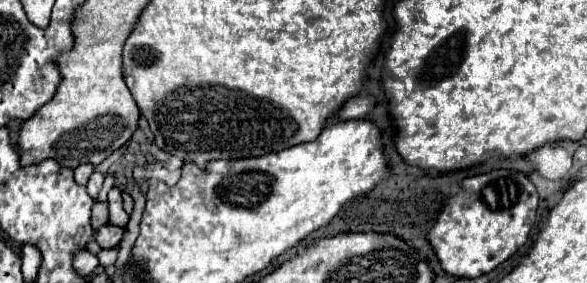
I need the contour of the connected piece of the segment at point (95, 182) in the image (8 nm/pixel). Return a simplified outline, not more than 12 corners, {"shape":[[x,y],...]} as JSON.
{"shape":[[98,171],[90,177],[86,185],[88,195],[92,199],[98,197],[104,175]]}

